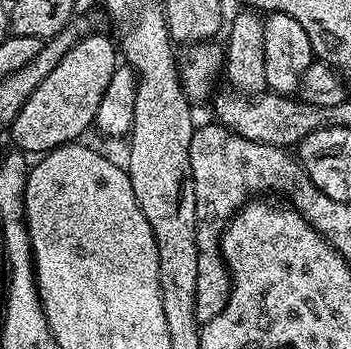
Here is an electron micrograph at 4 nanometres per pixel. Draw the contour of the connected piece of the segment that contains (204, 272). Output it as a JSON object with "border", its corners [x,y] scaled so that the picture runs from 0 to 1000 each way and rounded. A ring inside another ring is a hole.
{"border":[[[627,350],[553,364],[544,395],[544,510],[556,533],[561,725],[567,799],[556,808],[556,900],[564,920],[613,911],[652,860],[658,794],[630,731],[630,676],[655,630],[712,582],[709,550],[778,556],[789,539],[823,539],[846,504],[846,467],[809,421],[761,415],[675,390]]]}

